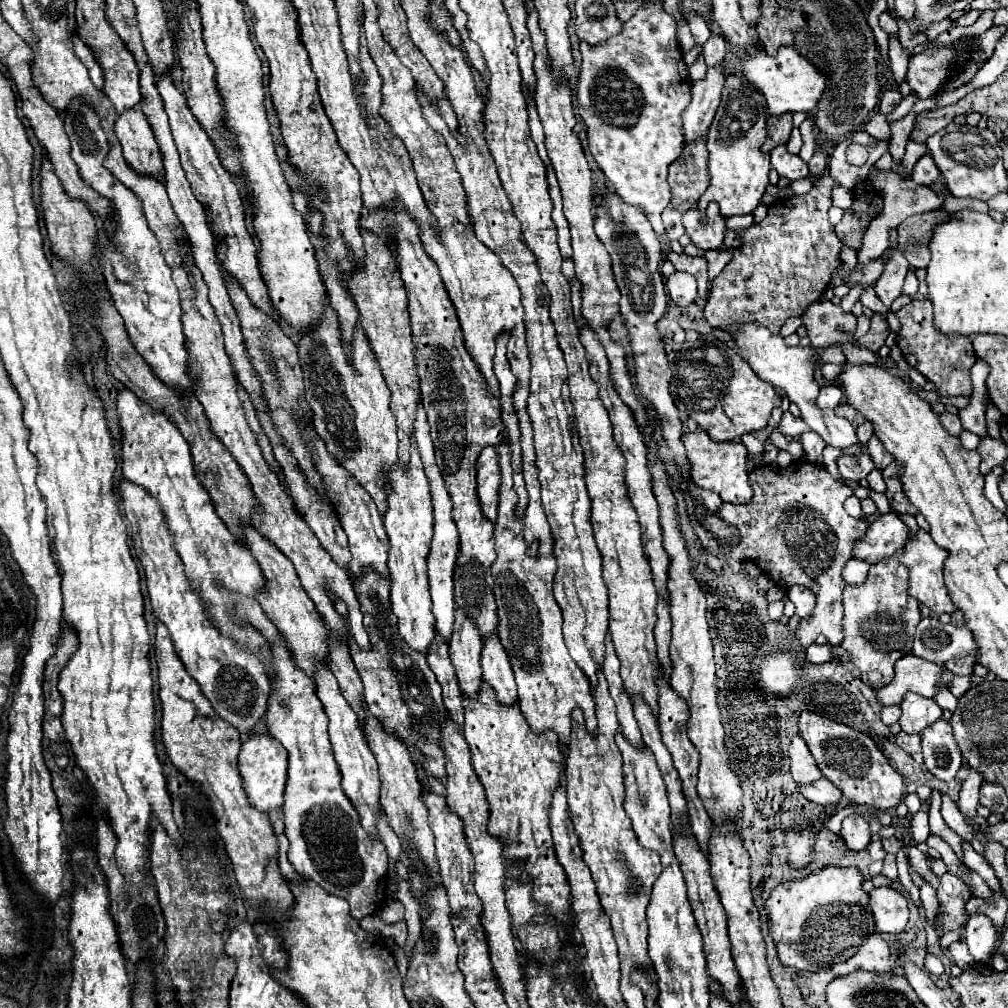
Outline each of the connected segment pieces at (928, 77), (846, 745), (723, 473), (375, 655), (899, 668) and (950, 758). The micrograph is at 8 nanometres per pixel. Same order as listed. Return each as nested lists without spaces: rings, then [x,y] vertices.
[[[945,47],[941,51],[937,49],[927,49],[921,55],[911,57],[909,61],[909,71],[907,71],[907,81],[911,89],[917,93],[919,99],[931,97],[943,81],[953,73],[953,63],[955,63],[955,53],[953,49]]]
[[[803,711],[799,715],[799,731],[809,751],[813,753],[823,777],[827,777],[843,791],[843,801],[835,805],[837,809],[847,807],[849,803],[859,803],[887,811],[903,799],[903,777],[889,765],[889,761],[869,735],[821,717],[813,711]]]
[[[703,429],[683,435],[683,445],[687,449],[687,457],[691,461],[691,479],[697,487],[715,491],[727,503],[747,503],[753,497],[753,489],[749,485],[749,469],[747,469],[747,449],[739,439],[715,443]]]
[[[367,573],[355,583],[355,593],[365,615],[371,651],[351,647],[353,663],[365,685],[365,703],[373,717],[379,719],[385,733],[401,739],[417,767],[417,775],[435,775],[445,779],[445,751],[441,747],[441,729],[447,723],[447,709],[441,699],[441,687],[427,665],[425,653],[415,653],[397,633],[397,617],[391,613],[389,583],[375,573]]]
[[[905,655],[895,663],[893,681],[877,691],[881,705],[899,705],[907,691],[919,693],[923,697],[935,697],[939,687],[949,687],[953,673],[941,669],[935,663],[927,663],[915,655]]]
[[[945,719],[935,721],[921,733],[921,751],[925,767],[939,779],[955,779],[963,765],[959,745],[951,733],[951,725]]]

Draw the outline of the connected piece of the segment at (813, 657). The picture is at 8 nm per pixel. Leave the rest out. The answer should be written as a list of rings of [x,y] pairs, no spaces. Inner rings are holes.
[[[813,643],[807,649],[807,659],[811,663],[827,663],[827,661],[831,661],[831,647],[829,647],[829,643],[825,643],[825,645],[815,645]]]

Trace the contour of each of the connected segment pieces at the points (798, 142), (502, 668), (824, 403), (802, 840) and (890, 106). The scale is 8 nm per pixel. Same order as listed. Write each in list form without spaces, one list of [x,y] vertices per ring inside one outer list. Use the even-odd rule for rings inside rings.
[[[794,127],[791,132],[788,143],[786,144],[787,150],[790,153],[798,155],[801,147],[803,145],[803,140],[799,128]]]
[[[491,637],[485,641],[481,651],[481,667],[485,683],[495,691],[501,705],[515,705],[517,703],[517,685],[509,665],[509,657],[499,643],[499,637]]]
[[[825,385],[825,387],[821,387],[821,393],[817,397],[817,405],[821,409],[835,409],[841,403],[841,399],[843,399],[843,393],[839,387]]]
[[[807,829],[805,833],[789,833],[787,835],[785,845],[789,849],[789,865],[793,869],[801,869],[811,861],[813,843],[815,843],[815,835],[811,829]]]
[[[891,89],[891,91],[883,93],[881,99],[879,99],[879,105],[877,105],[877,111],[881,111],[883,115],[891,113],[891,111],[897,107],[897,103],[901,101],[901,97],[903,97],[903,95],[901,95],[899,89]]]

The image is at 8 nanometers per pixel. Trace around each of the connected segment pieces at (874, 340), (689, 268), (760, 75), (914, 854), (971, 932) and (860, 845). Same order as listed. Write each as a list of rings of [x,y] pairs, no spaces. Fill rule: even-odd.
[[[875,313],[875,315],[871,317],[871,329],[867,331],[867,335],[863,335],[863,337],[861,337],[859,345],[863,345],[863,347],[871,349],[873,353],[877,353],[877,351],[879,351],[879,347],[885,343],[887,335],[889,335],[887,317],[885,317],[883,313]]]
[[[673,251],[667,253],[667,259],[675,265],[677,271],[691,273],[697,279],[697,291],[699,291],[699,303],[707,299],[709,293],[709,279],[707,279],[707,261],[703,257],[687,257],[687,255],[675,255]]]
[[[783,47],[777,51],[775,57],[769,57],[763,49],[753,49],[743,63],[743,75],[751,85],[755,85],[765,95],[767,111],[771,115],[781,115],[787,111],[815,111],[821,95],[831,83],[831,77],[819,71],[813,63],[809,63],[795,47]]]
[[[911,845],[909,847],[909,851],[907,851],[907,857],[909,857],[909,863],[911,863],[911,867],[933,887],[933,889],[937,889],[937,883],[933,881],[933,879],[939,879],[933,871],[931,871],[931,867],[929,867],[929,863],[927,863],[927,859],[925,859],[925,855],[915,847],[915,845]]]
[[[981,911],[969,913],[969,921],[965,927],[965,943],[969,947],[969,953],[975,957],[977,963],[989,963],[991,951],[997,941],[997,927],[993,921],[983,919],[985,915]]]
[[[847,817],[843,819],[843,827],[841,827],[841,837],[845,839],[845,845],[849,849],[861,851],[867,847],[867,843],[871,841],[871,833],[869,833],[869,823],[863,817]]]

